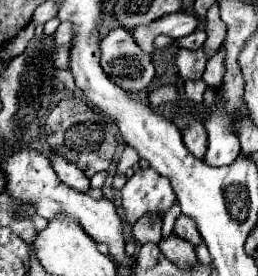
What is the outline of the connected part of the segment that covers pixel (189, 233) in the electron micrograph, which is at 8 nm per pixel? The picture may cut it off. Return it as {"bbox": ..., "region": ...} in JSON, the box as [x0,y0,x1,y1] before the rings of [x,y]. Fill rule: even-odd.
{"bbox":[174,215,202,245],"region":[[[180,215],[180,217],[176,219],[176,223],[174,223],[174,233],[176,233],[178,237],[190,241],[192,245],[202,243],[202,237],[200,237],[196,225],[194,225],[194,219],[190,219],[190,217],[186,217],[186,215]]]}

